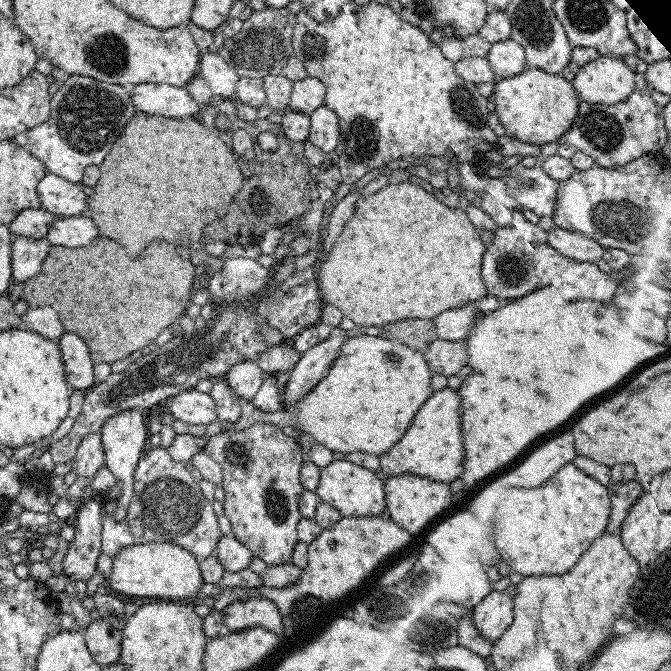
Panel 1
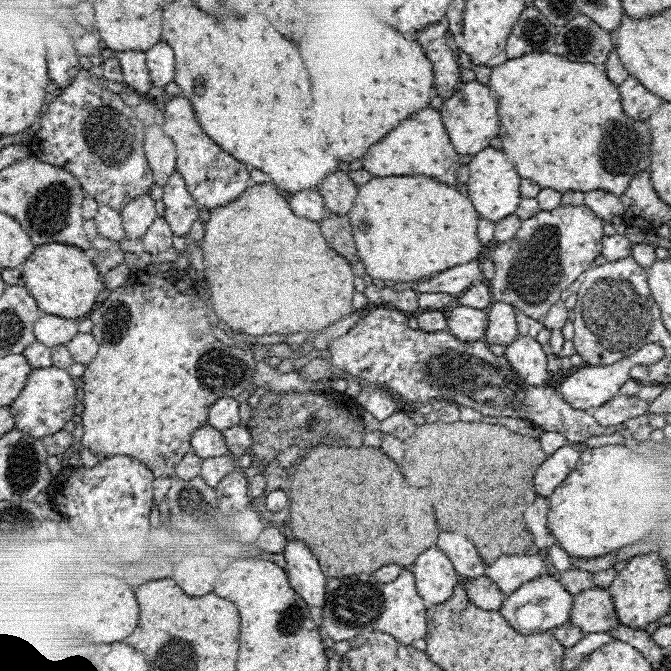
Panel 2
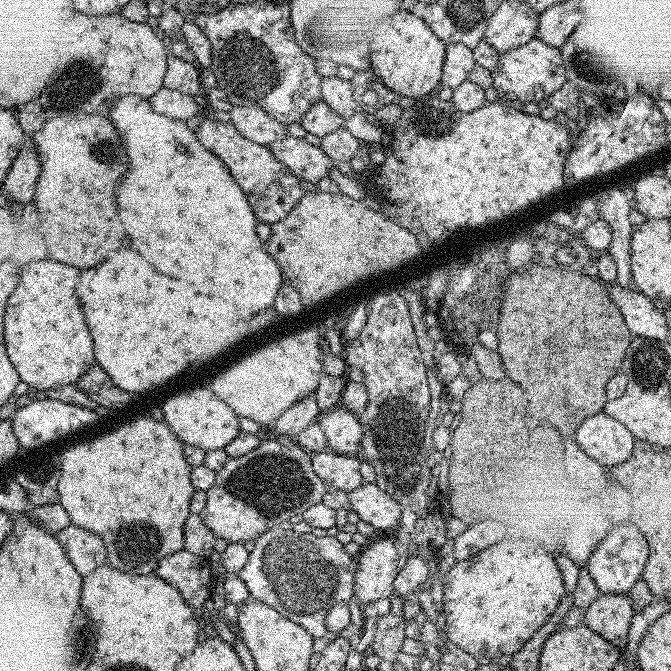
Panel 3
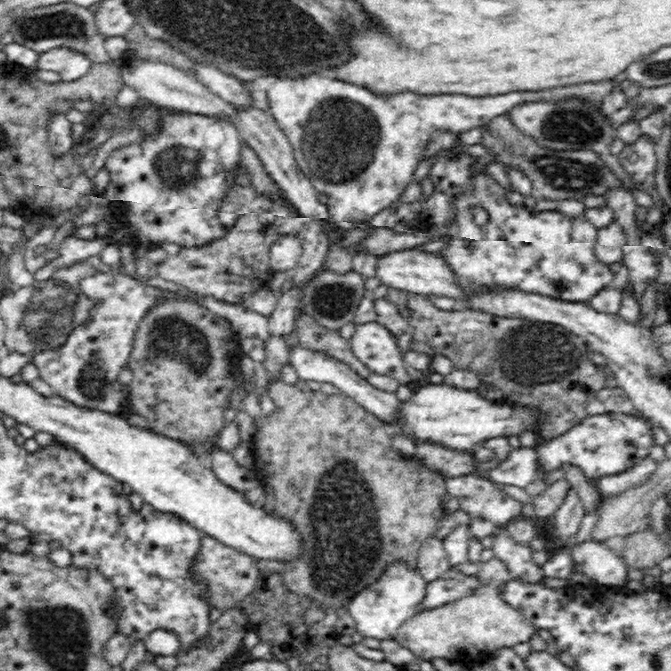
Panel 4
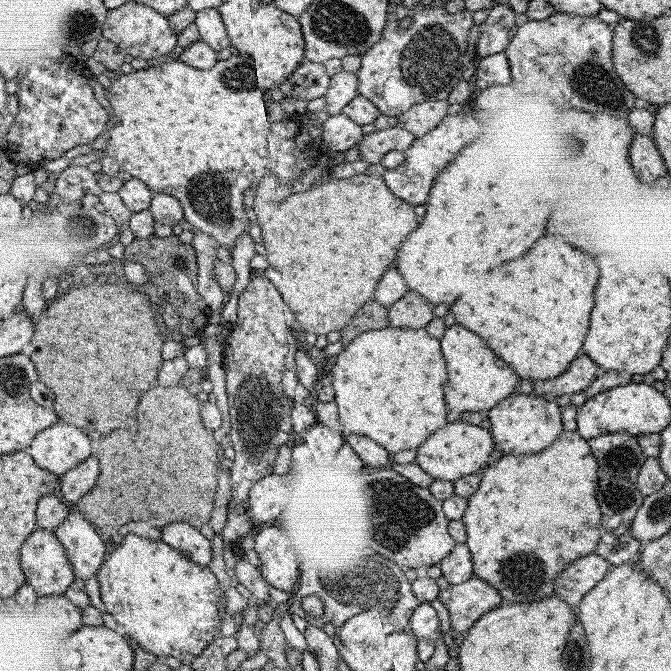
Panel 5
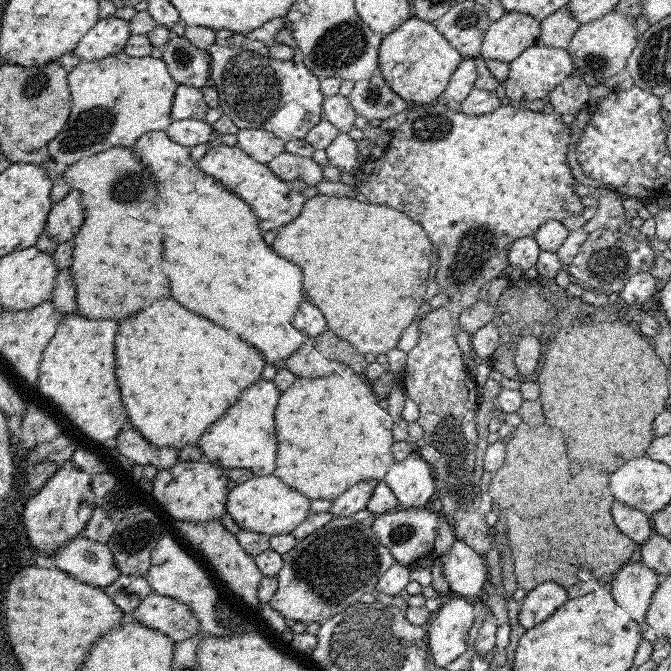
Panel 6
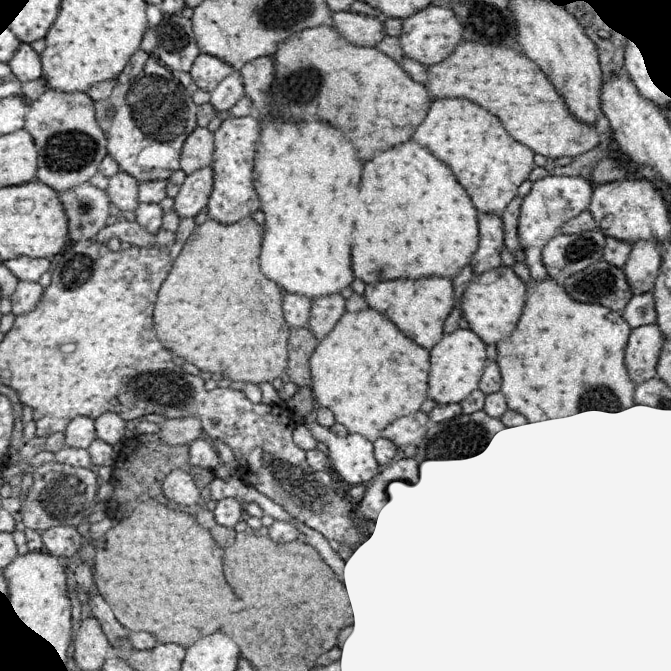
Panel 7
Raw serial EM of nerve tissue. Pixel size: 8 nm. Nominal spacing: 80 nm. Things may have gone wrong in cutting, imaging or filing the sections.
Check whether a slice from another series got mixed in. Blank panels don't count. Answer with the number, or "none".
4

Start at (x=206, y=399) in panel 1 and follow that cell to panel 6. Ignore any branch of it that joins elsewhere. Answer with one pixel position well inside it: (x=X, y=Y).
(x=467, y=571)

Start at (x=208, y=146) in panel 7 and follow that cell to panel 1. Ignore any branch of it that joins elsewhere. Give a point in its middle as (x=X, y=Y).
(x=577, y=246)

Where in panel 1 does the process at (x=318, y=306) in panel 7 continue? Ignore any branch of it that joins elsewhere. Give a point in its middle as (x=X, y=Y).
(x=443, y=357)

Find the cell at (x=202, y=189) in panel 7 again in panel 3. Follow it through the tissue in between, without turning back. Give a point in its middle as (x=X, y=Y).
(x=307, y=162)

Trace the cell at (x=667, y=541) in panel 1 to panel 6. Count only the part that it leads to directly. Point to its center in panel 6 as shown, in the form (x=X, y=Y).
(x=25, y=279)

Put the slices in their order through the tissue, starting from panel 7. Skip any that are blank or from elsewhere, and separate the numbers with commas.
7, 6, 5, 3, 2, 1

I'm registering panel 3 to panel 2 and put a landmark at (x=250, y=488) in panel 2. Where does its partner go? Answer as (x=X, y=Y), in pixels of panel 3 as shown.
(x=556, y=228)

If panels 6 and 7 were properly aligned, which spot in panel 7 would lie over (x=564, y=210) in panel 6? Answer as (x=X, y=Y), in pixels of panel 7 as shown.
(x=51, y=428)

